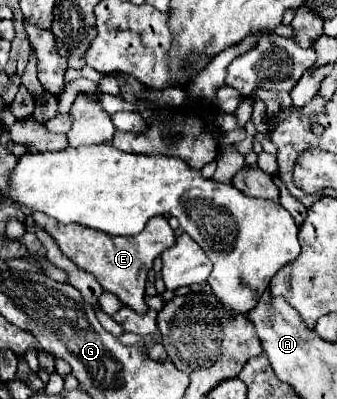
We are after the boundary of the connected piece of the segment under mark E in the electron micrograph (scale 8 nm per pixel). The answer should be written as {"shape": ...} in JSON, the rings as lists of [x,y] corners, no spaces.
{"shape":[[[32,212],[34,224],[48,232],[60,250],[82,270],[90,272],[104,290],[116,294],[126,306],[130,306],[136,312],[146,312],[148,306],[144,304],[144,286],[148,270],[152,268],[154,258],[166,250],[170,244],[176,242],[174,230],[170,228],[166,218],[150,218],[146,224],[146,230],[142,234],[136,234],[132,238],[114,238],[110,234],[102,234],[98,230],[90,230],[84,226],[62,226],[60,222],[54,222],[54,218],[46,218],[46,214]]]}

